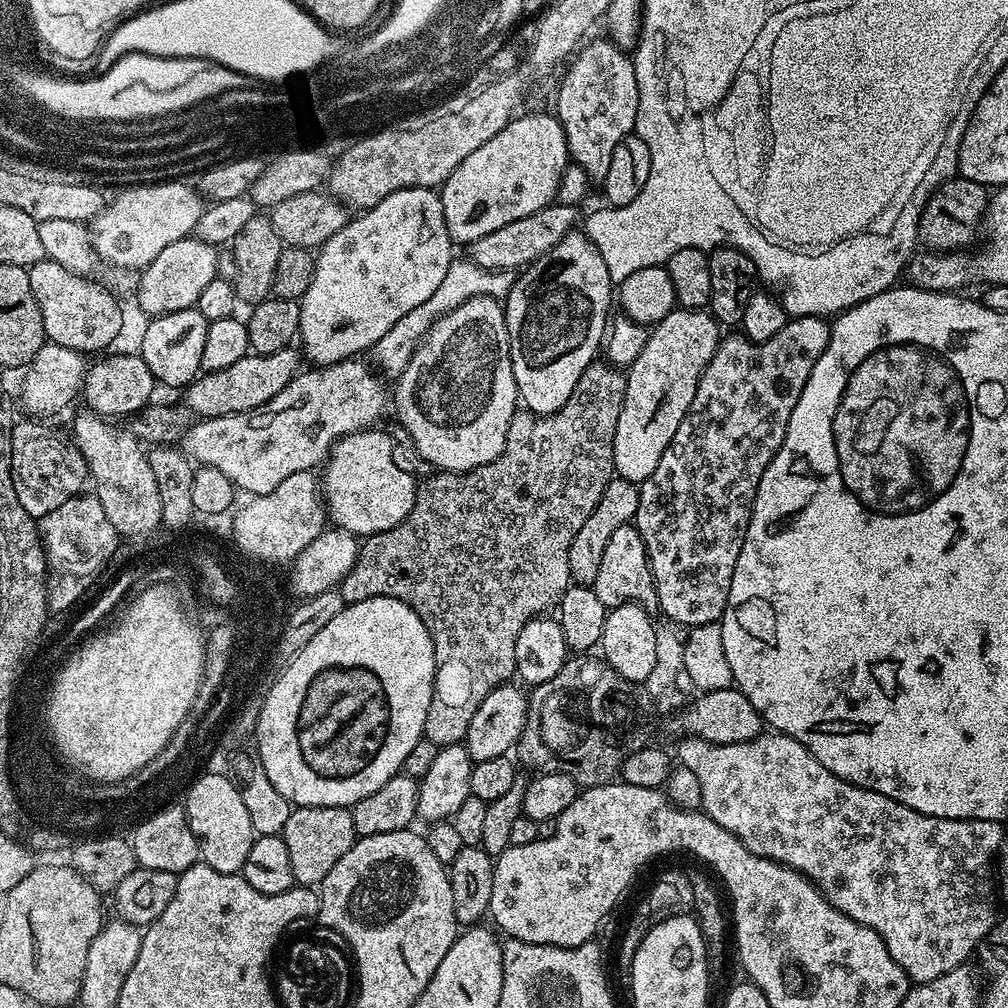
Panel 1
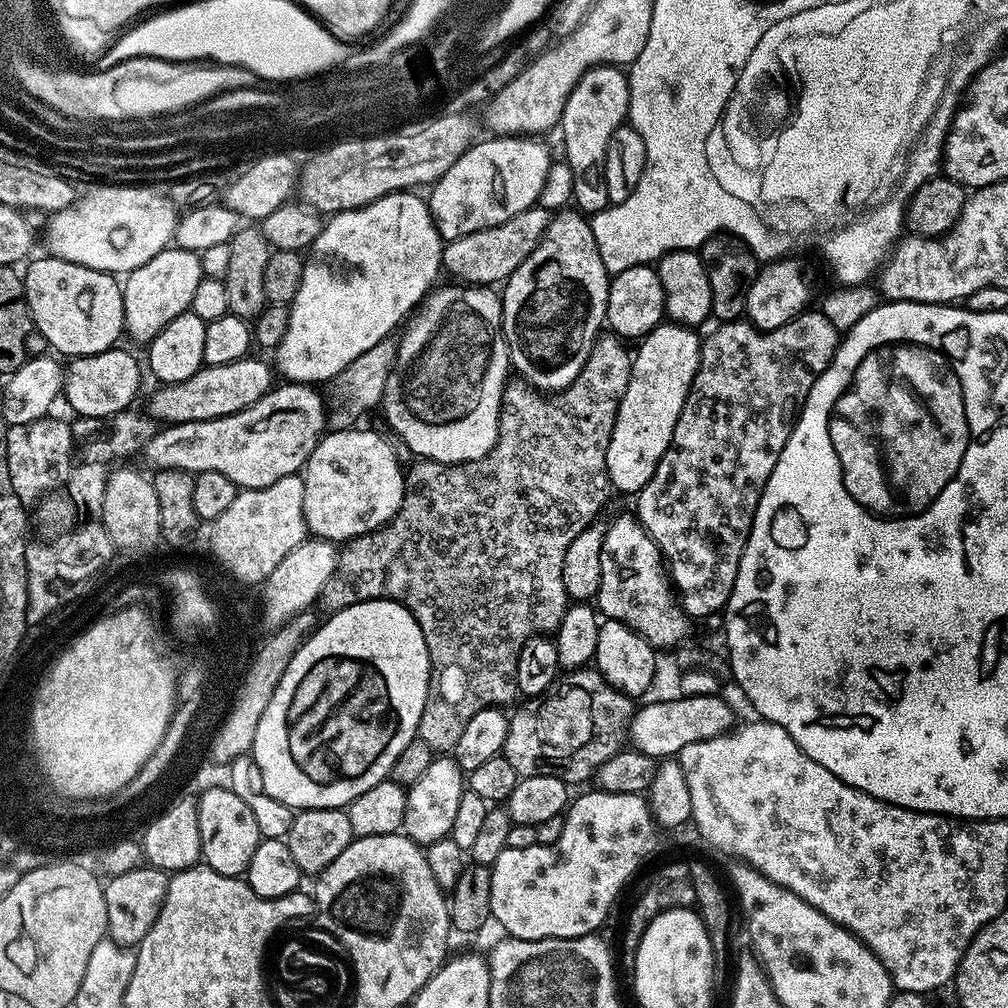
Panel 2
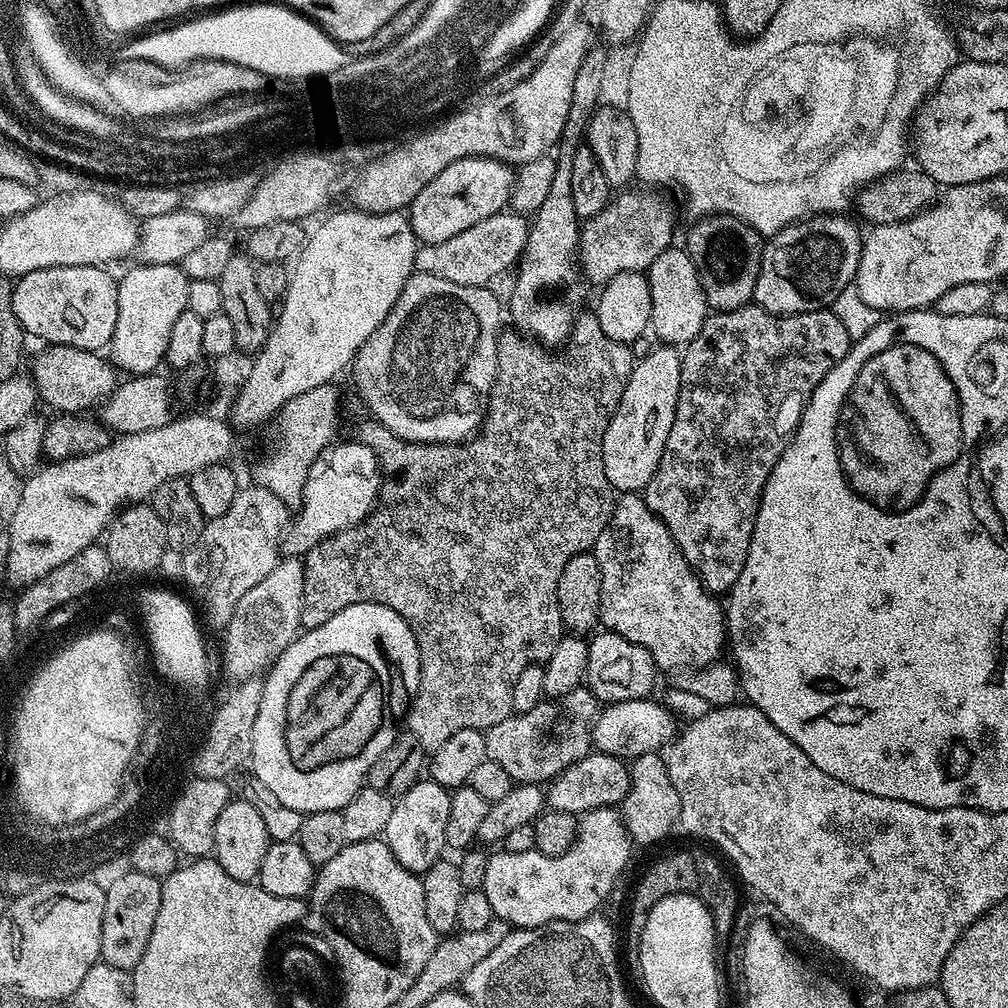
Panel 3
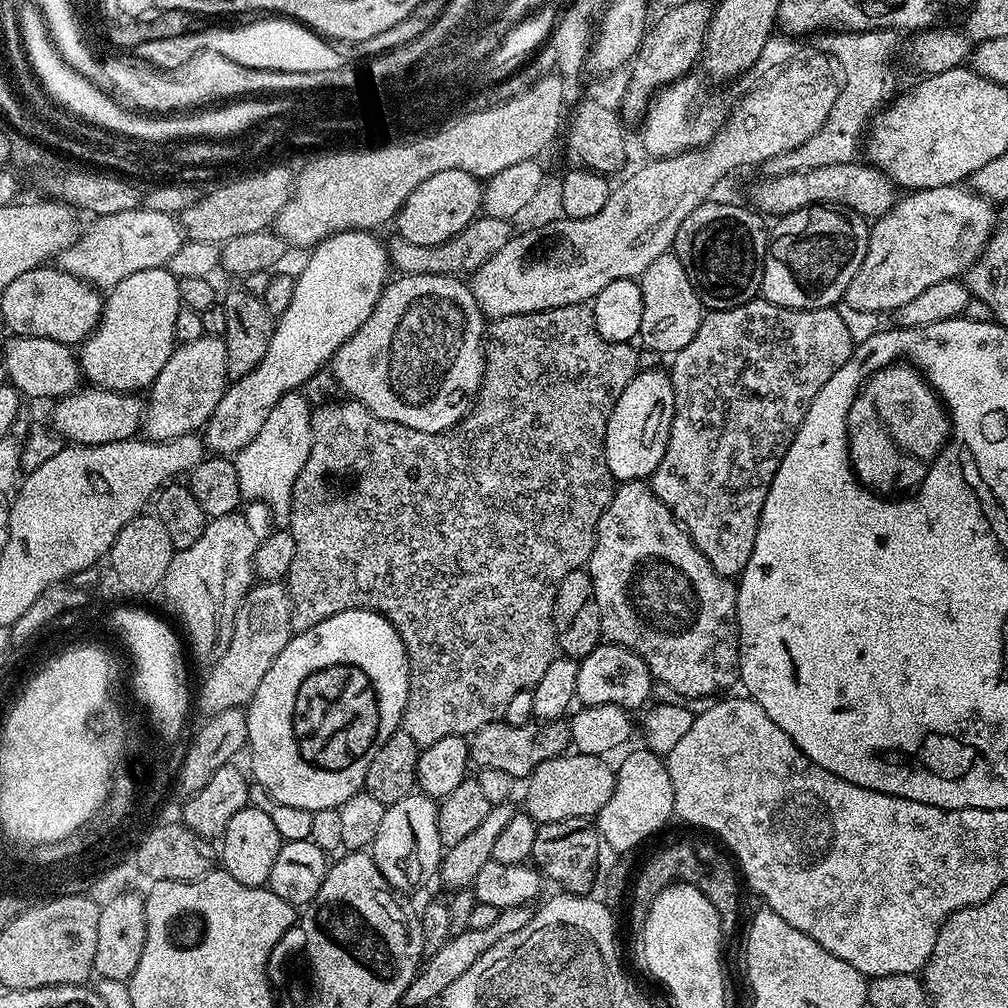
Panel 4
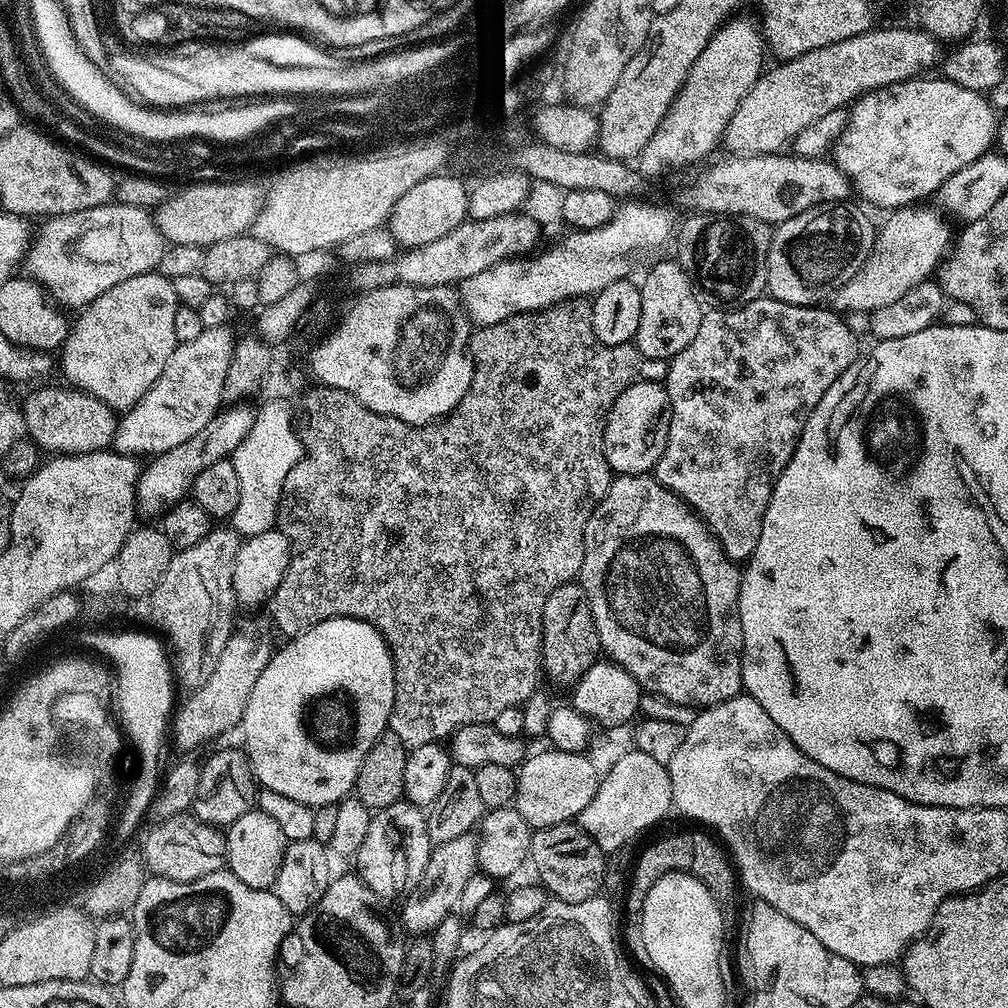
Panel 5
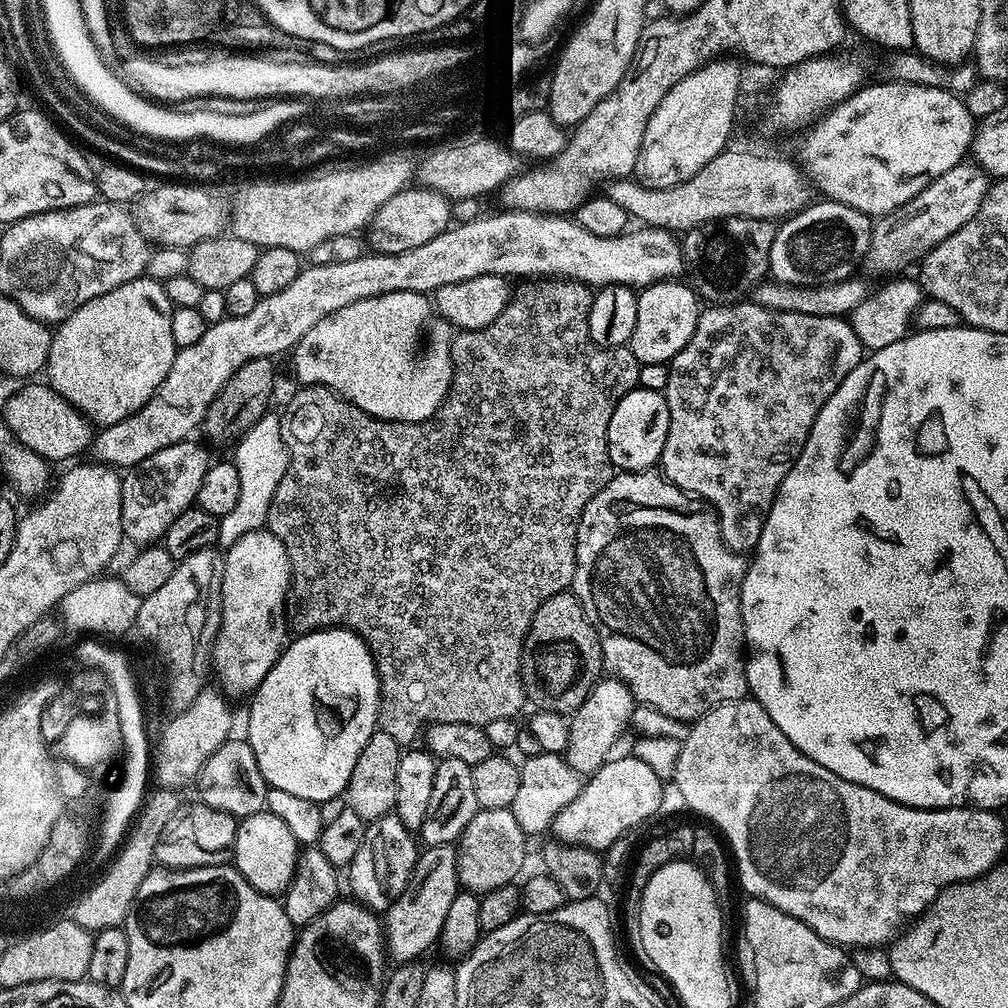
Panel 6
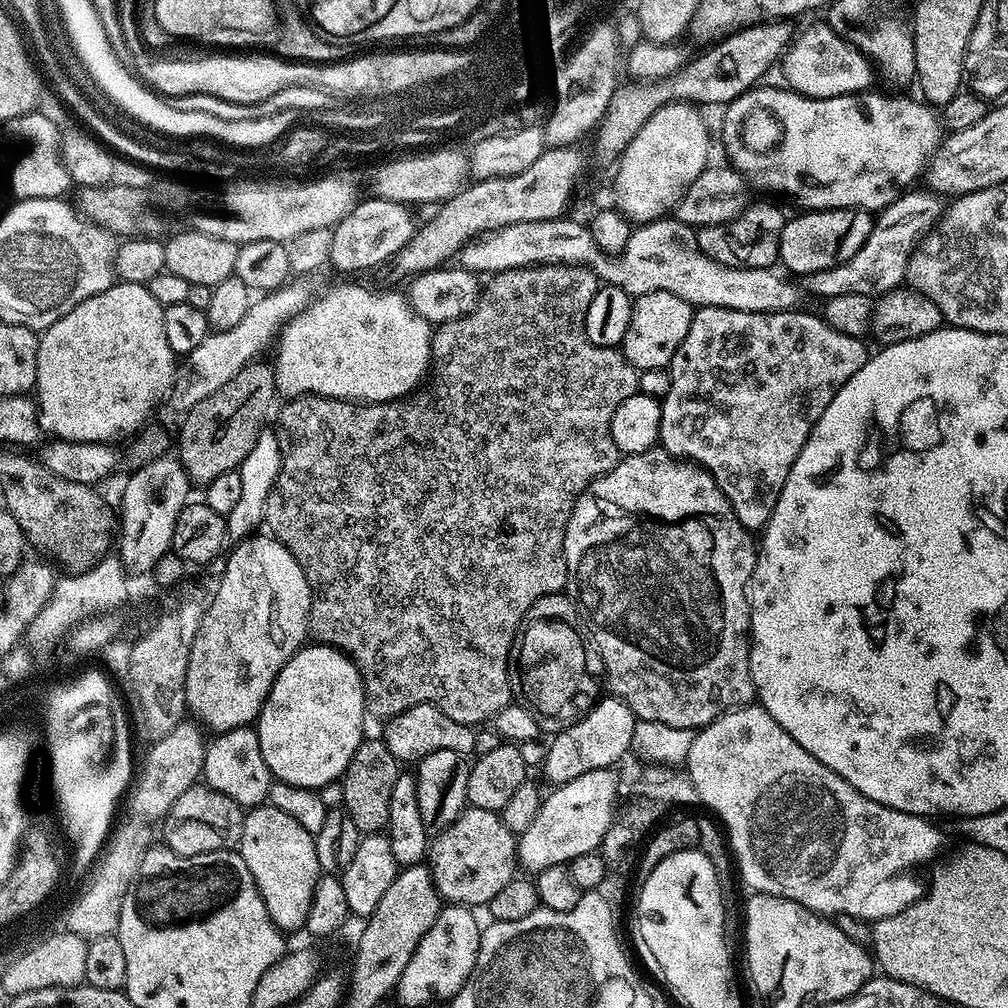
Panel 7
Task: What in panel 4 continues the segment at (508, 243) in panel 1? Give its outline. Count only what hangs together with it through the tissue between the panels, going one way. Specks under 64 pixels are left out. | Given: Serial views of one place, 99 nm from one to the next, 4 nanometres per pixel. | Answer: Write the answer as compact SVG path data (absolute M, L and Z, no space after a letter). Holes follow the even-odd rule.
M481 215L461 230L457 236L442 242L438 246L414 246L414 242L406 242L399 234L387 237L386 247L391 267L405 276L454 276L467 277L483 266L486 261L514 235L513 225L502 218Z

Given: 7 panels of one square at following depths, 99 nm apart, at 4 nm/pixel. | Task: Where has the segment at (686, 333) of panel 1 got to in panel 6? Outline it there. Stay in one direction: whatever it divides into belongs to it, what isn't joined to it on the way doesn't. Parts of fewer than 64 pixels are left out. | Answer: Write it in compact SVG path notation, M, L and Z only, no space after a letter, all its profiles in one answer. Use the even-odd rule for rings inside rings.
M639 386L630 390L630 394L621 398L618 406L614 406L614 414L610 414L608 449L613 469L620 472L647 472L653 466L659 465L669 430L670 410L667 395Z

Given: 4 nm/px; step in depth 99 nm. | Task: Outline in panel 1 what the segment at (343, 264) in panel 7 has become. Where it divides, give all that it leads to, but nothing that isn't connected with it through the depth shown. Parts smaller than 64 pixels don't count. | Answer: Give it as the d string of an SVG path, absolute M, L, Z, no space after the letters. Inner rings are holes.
M518 115L486 146L478 146L439 189L450 238L457 245L471 246L478 238L542 210L556 200L558 182L569 163L564 127L555 115Z

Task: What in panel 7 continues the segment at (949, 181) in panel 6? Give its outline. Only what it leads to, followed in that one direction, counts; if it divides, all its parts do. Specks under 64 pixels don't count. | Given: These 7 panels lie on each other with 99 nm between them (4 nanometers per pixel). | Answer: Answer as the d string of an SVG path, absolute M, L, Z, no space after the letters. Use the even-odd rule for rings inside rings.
M909 190L904 195L897 196L892 204L875 217L866 242L860 247L858 254L854 254L854 258L830 270L818 270L803 277L803 289L807 293L814 292L821 298L842 294L862 294L881 298L887 292L893 292L894 289L901 287L905 283L904 275L910 258L946 212L945 202L939 200L941 197L935 191L916 191Z

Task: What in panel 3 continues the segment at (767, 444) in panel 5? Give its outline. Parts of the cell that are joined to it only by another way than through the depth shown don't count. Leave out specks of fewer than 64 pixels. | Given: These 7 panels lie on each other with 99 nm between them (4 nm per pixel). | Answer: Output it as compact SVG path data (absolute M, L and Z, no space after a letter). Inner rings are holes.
M749 302L743 308L735 308L733 312L716 312L709 315L704 322L704 329L683 349L680 357L680 393L676 403L674 422L670 426L670 434L666 438L666 446L662 458L658 462L658 470L654 470L654 478L650 478L650 482L642 490L642 495L646 506L668 527L674 542L680 547L680 552L707 592L727 593L742 574L742 566L746 562L746 554L750 550L754 522L760 509L760 495L764 492L768 475L772 473L778 458L782 458L786 446L796 433L796 428L800 425L800 419L804 417L804 410L808 406L812 391L822 383L830 370L834 370L834 366L838 362L842 362L842 358L846 358L849 347L848 328L832 313L832 310L799 312L793 316L775 316L773 312L768 312L755 303Z

